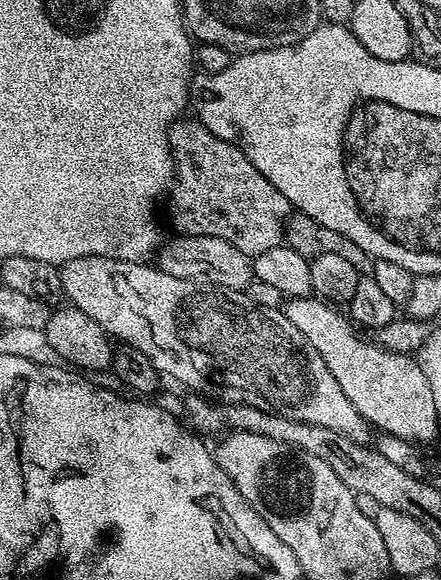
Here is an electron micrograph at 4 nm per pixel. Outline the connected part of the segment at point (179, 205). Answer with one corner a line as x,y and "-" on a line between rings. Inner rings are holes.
179,120
170,125
170,131
166,133
166,139
170,141
170,154
174,158
174,176
172,179
172,189
170,194
170,222
175,226
179,235
191,234
192,236
216,236
220,240
226,240
228,244
232,244
236,248
240,248
240,252
251,256
260,252
268,252
268,248
276,248
283,245
284,235
286,233
286,220
292,213
290,201
282,195
268,180
264,180
264,176
260,176
260,172
256,168
256,164
252,164
252,160
248,160
248,156
244,156
244,152
238,146
233,146
228,140
220,140
220,136
216,136
202,122
197,120

